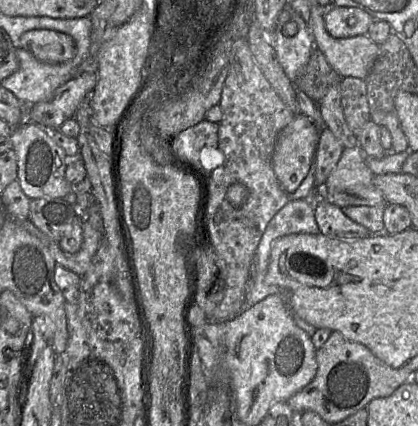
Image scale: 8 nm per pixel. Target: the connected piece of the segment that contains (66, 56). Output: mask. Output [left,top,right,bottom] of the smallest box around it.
[20,29,77,64]

